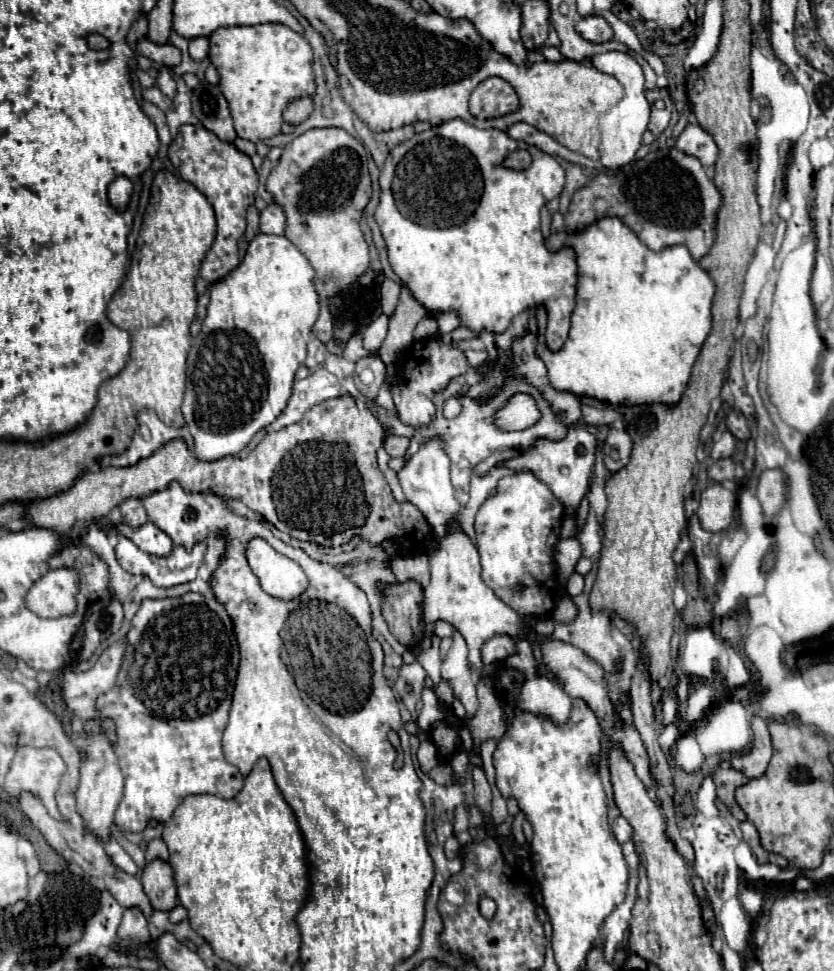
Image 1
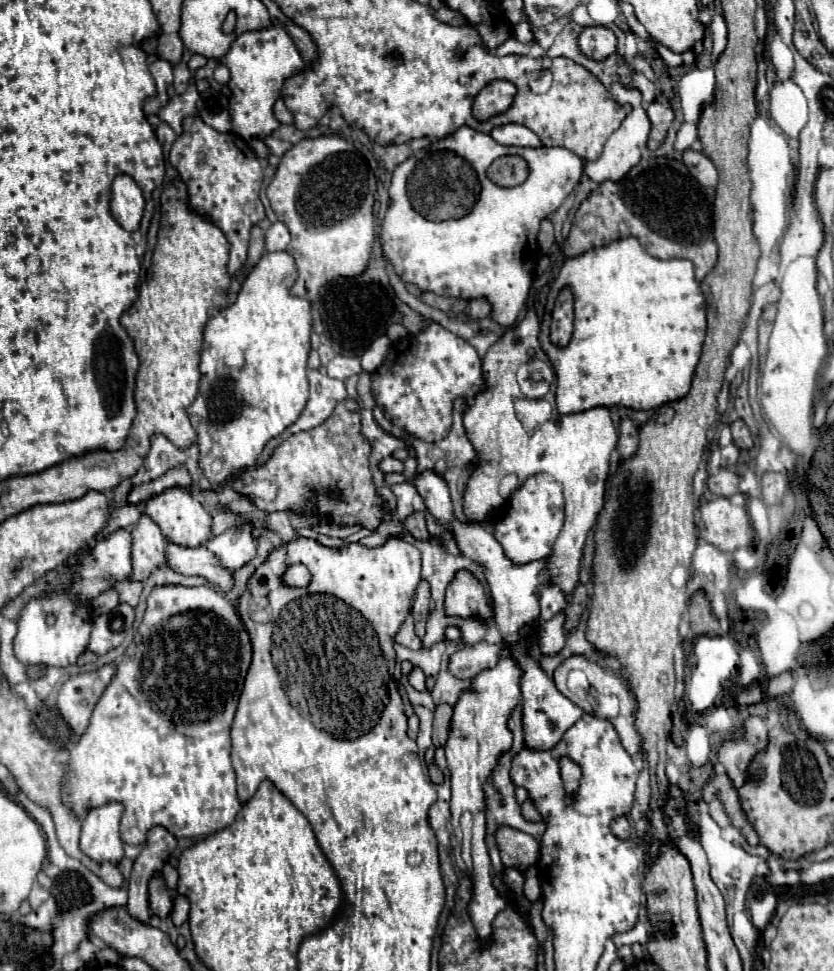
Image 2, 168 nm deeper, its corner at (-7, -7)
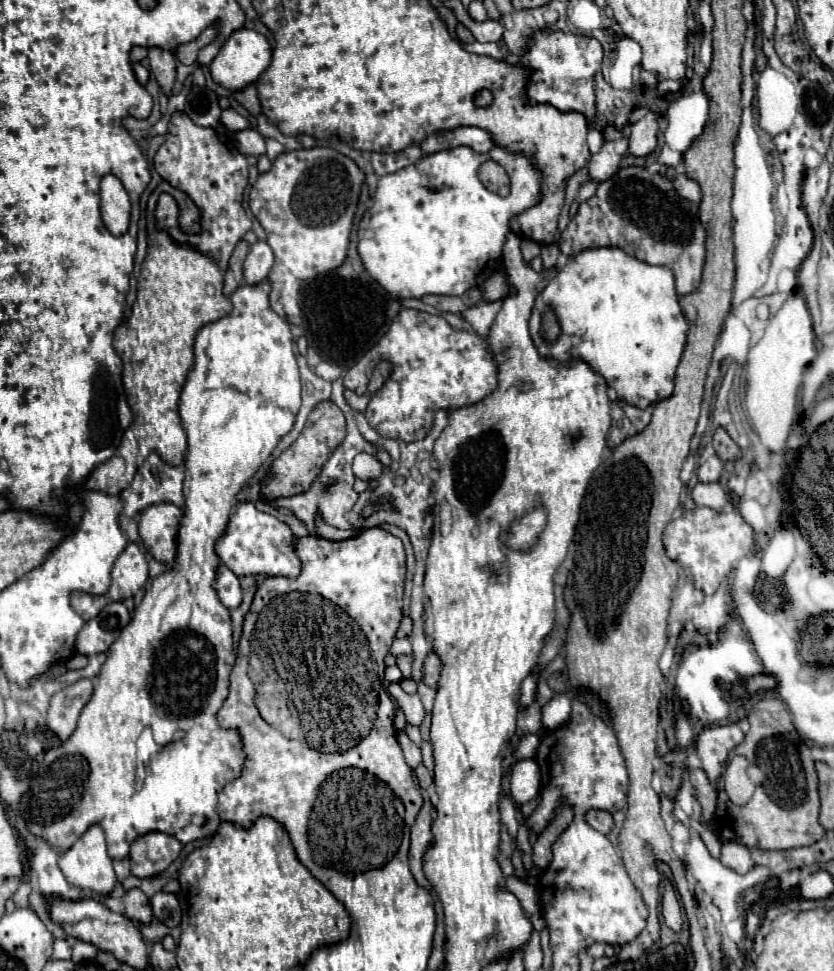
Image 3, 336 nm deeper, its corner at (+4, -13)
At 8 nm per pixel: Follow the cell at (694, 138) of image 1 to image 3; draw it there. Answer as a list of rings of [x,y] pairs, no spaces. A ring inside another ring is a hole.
[[[674,173],[672,183],[674,183],[674,187],[676,187],[680,197],[684,197],[688,201],[696,201],[696,203],[702,199],[700,185],[694,179],[690,179],[686,173]]]

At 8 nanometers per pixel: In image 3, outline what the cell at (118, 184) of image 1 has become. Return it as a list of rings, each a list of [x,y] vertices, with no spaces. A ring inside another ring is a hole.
[[[106,175],[100,183],[100,213],[112,235],[124,235],[130,225],[130,199],[118,177]]]

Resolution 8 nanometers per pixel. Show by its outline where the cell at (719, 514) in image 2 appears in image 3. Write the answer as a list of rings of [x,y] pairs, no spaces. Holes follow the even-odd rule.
[[[696,507],[694,511],[686,511],[680,519],[672,521],[668,527],[666,527],[666,533],[664,533],[664,545],[666,545],[666,553],[668,557],[676,559],[682,567],[682,573],[698,587],[702,589],[704,593],[714,593],[716,587],[726,579],[728,571],[742,559],[746,557],[752,547],[754,547],[754,531],[752,527],[742,519],[742,515],[738,511],[730,511],[730,513],[724,513],[724,511],[716,511],[716,509],[710,509],[710,507]]]

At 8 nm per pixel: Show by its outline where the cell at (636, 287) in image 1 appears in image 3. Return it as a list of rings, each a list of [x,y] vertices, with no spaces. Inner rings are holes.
[[[616,247],[588,249],[570,257],[566,265],[562,265],[550,279],[544,291],[536,297],[530,319],[530,335],[540,355],[548,355],[548,359],[560,359],[560,363],[564,363],[564,359],[584,359],[584,363],[604,375],[608,387],[616,391],[618,401],[634,405],[638,409],[646,409],[648,405],[672,395],[676,367],[680,363],[680,355],[684,353],[688,327],[690,325],[678,305],[672,271],[668,267],[654,267],[638,261],[636,257],[630,257],[626,251],[620,251]],[[546,309],[556,311],[562,327],[556,343],[542,341],[541,320]]]

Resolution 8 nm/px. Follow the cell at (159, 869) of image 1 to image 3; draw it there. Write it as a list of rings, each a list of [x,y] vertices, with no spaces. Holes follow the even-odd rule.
[[[130,889],[124,897],[124,915],[132,921],[148,925],[152,921],[152,907],[150,899],[140,891],[140,889]]]

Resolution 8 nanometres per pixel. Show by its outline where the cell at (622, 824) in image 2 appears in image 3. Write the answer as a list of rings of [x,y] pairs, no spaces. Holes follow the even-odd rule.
[[[588,811],[588,813],[586,813],[586,821],[588,821],[596,831],[600,831],[600,833],[604,833],[604,835],[608,835],[608,833],[612,831],[612,827],[614,827],[614,819],[612,819],[612,815],[610,815],[608,811]]]

